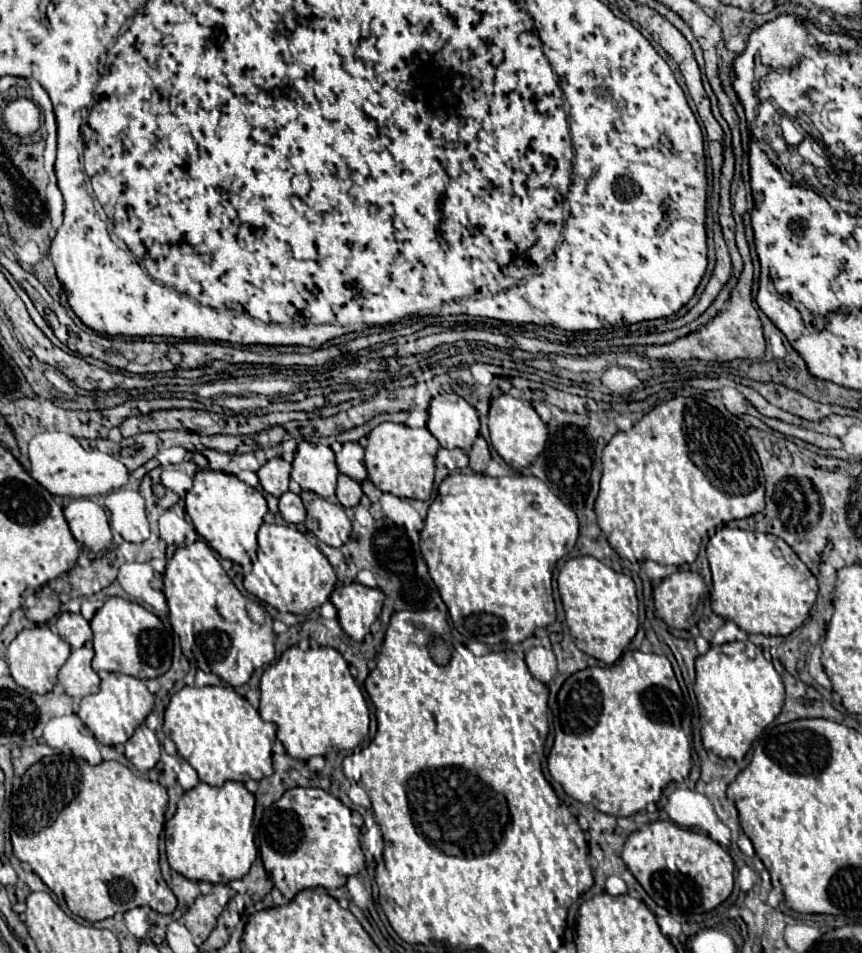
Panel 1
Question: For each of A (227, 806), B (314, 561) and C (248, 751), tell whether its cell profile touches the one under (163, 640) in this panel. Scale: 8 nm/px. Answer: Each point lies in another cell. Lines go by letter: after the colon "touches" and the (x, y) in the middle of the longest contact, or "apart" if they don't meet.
A: apart
B: apart
C: apart

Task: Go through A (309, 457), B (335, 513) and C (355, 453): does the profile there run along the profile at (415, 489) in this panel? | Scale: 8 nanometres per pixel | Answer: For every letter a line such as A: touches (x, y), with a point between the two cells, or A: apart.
A: apart
B: apart
C: touches (364, 464)

